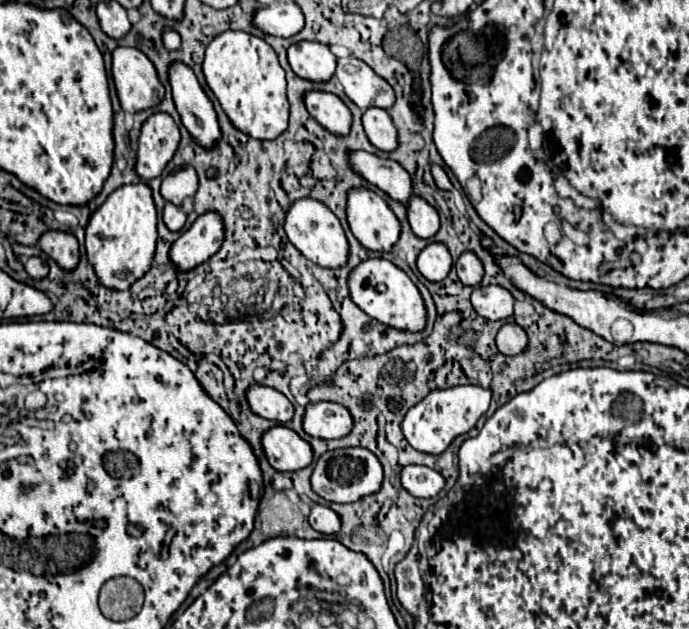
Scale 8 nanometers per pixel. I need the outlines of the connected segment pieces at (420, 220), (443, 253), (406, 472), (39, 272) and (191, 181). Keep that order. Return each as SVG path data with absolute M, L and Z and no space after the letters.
M415 195L407 203L407 217L413 233L419 239L433 239L435 233L439 231L439 213L423 199L417 199Z
M429 243L417 257L417 269L427 281L443 281L451 269L451 255L443 243Z
M405 465L399 477L401 477L401 485L413 497L435 497L445 485L443 475L425 465Z
M31 257L31 259L27 259L27 263L25 263L25 271L27 271L33 279L43 279L43 277L49 273L49 267L47 267L47 263L45 263L43 259Z
M181 167L169 173L161 183L161 195L165 201L173 205L181 205L185 197L193 197L197 193L197 173L193 167Z

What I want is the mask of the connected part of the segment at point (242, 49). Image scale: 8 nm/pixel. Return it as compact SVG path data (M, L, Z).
M245 31L219 33L205 49L203 73L209 89L239 131L255 139L275 139L287 129L289 103L285 97L285 71L277 61L277 53L261 37Z

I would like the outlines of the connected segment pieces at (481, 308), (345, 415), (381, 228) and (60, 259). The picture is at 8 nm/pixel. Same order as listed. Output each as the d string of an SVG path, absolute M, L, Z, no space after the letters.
M487 285L487 287L473 289L471 303L481 317L489 321L499 321L499 319L507 319L513 315L515 299L507 289L499 285Z
M331 401L311 403L303 415L303 431L311 437L339 439L347 435L351 427L353 427L353 419L349 411L339 403L331 403Z
M355 187L347 193L347 221L359 243L371 251L389 251L401 225L389 205L373 191Z
M45 231L39 239L41 249L63 269L75 269L79 261L79 243L71 231Z

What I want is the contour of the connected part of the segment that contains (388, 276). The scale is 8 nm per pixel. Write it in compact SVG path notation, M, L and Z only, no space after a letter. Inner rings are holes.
M371 257L361 261L349 273L347 285L349 285L349 295L353 303L359 309L363 309L369 317L377 319L379 323L395 329L407 329L407 331L421 331L425 327L421 293L417 291L415 283L407 277L407 273L401 271L397 265L393 265L389 259Z

